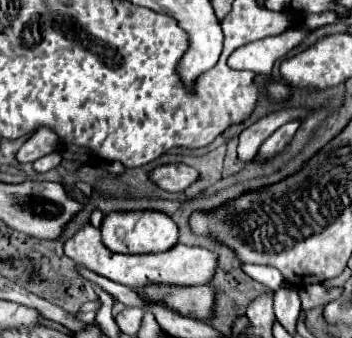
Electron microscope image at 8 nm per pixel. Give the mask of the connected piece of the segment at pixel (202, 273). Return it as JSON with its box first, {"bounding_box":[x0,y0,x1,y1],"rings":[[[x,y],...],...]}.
{"bounding_box":[63,225,215,289],"rings":[[[83,225],[71,239],[65,241],[63,251],[69,259],[73,259],[79,267],[85,267],[97,275],[103,275],[115,283],[127,285],[131,289],[141,289],[147,285],[167,285],[167,287],[195,287],[203,285],[211,271],[215,271],[215,255],[203,247],[187,247],[175,245],[161,253],[147,253],[147,255],[121,255],[113,253],[101,243],[101,233],[93,225]]]}

